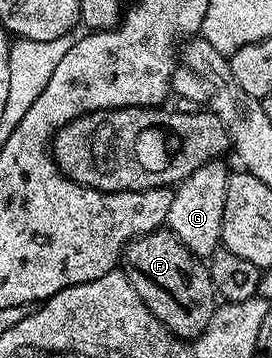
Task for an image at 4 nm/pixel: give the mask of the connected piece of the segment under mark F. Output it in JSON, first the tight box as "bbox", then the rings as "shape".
{"bbox":[121,228,217,341],"shape":[[[160,228],[127,243],[121,256],[121,269],[137,290],[138,296],[145,301],[149,313],[153,313],[159,318],[178,339],[188,341],[197,339],[210,325],[217,306],[217,296],[212,285],[210,268],[198,256],[194,256],[168,228]]]}

